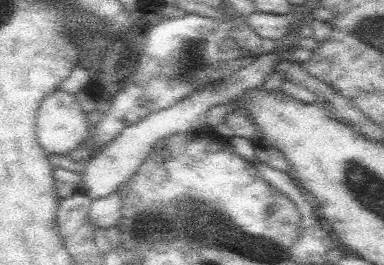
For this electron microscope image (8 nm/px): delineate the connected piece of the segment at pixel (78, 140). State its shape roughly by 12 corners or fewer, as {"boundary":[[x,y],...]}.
{"boundary":[[58,89],[37,116],[48,154],[70,154],[91,126],[77,95]]}

